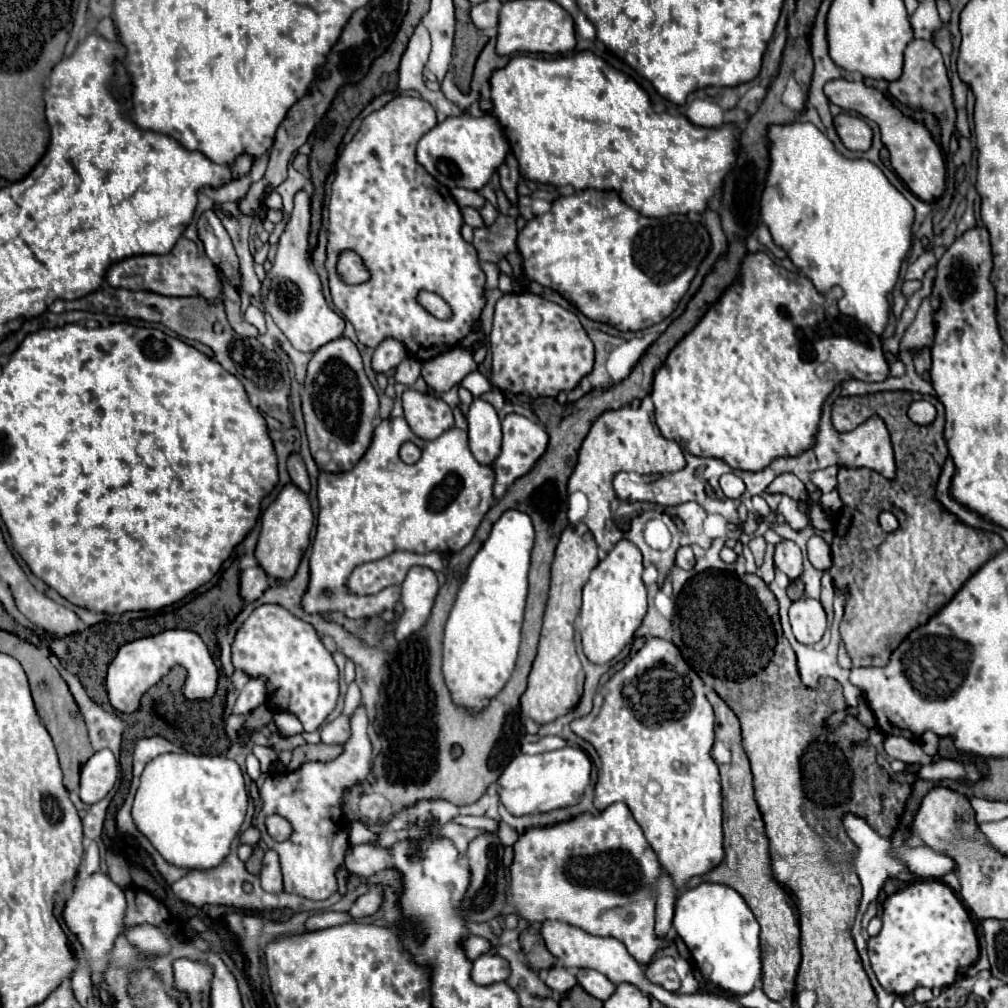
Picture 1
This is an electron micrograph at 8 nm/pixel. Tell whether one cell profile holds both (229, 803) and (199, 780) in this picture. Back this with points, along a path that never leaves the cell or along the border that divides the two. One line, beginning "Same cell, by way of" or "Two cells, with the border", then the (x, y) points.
Same cell, by way of (227, 796)

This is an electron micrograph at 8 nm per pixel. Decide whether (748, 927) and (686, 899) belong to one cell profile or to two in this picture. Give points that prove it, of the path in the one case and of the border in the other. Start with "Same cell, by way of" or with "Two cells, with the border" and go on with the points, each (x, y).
Same cell, by way of (750, 946), (709, 929)

